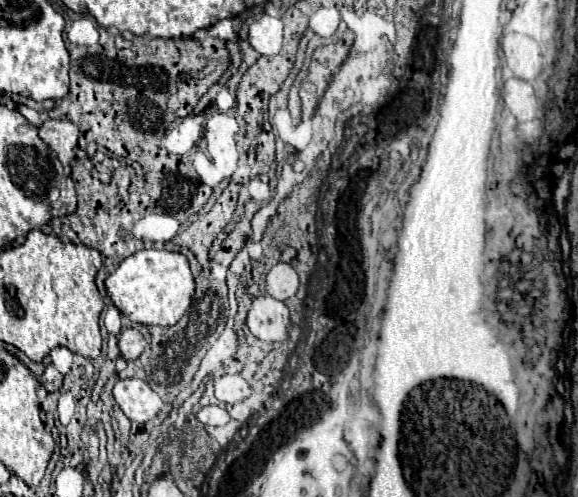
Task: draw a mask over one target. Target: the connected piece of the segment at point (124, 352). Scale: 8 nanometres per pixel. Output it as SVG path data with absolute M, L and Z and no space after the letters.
M125 328L121 338L119 338L119 348L121 348L121 356L125 360L135 360L141 356L141 352L145 350L145 338L137 328Z

